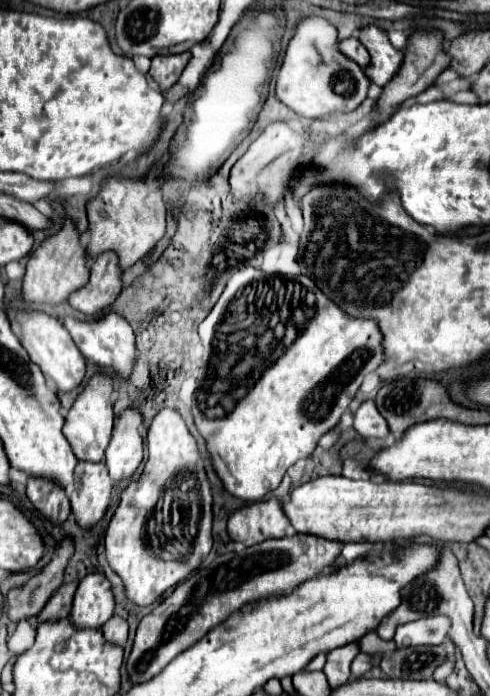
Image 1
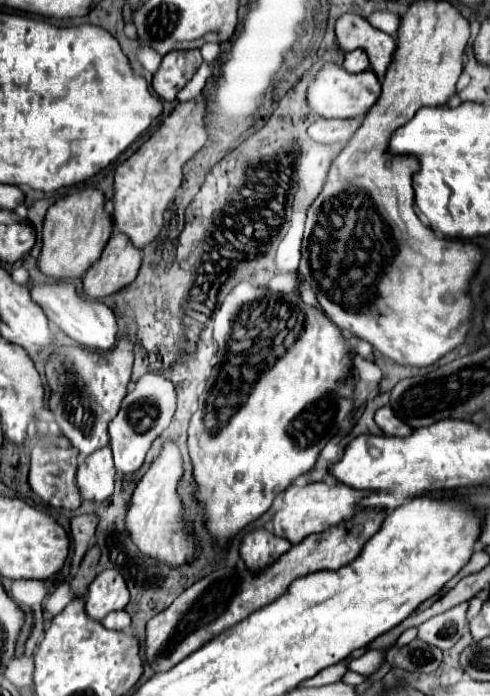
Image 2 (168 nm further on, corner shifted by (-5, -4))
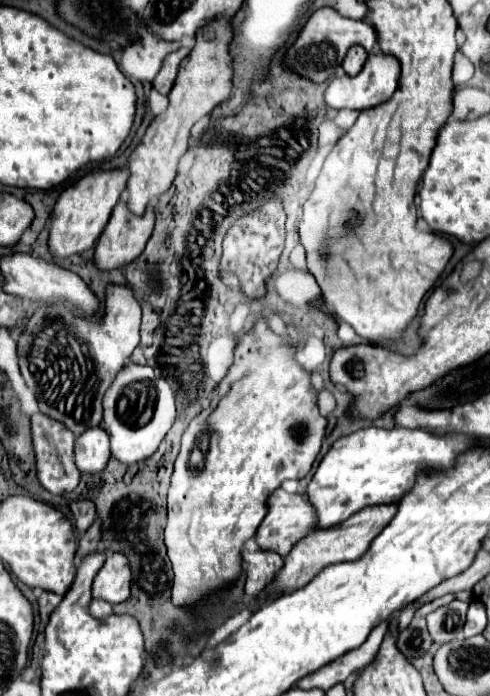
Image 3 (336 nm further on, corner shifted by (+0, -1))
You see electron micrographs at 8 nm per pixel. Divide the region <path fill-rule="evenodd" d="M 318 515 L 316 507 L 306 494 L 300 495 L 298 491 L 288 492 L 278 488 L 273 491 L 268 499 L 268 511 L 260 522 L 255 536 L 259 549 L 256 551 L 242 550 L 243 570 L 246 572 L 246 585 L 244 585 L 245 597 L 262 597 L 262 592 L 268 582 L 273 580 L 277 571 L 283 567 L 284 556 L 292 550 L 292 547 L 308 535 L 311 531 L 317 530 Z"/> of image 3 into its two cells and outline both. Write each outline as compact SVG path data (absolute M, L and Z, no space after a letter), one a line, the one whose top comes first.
M278 488L268 499L268 511L256 530L256 541L259 548L275 551L284 558L300 539L306 537L311 531L317 530L317 525L316 507L313 507L306 494L300 495L298 491L291 493Z
M265 548L256 551L242 550L243 570L246 572L246 585L244 585L245 597L262 597L262 592L268 582L273 580L277 571L283 567L283 557L275 551L267 551Z

